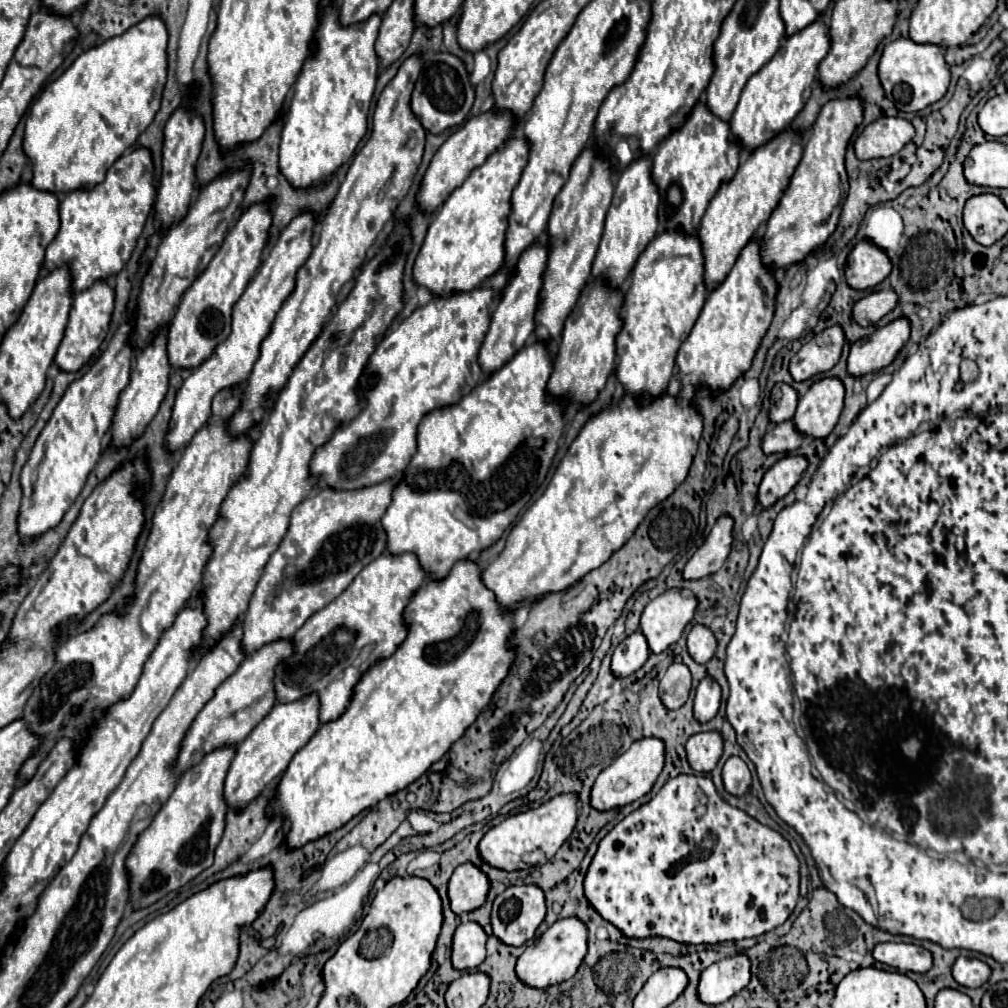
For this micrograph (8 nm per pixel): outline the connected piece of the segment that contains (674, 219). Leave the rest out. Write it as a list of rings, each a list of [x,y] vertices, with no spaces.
[[[698,101],[686,115],[686,121],[670,131],[652,155],[652,177],[660,189],[658,231],[668,231],[680,225],[688,233],[694,233],[720,183],[736,173],[740,153],[742,143],[732,135],[730,121],[716,117],[706,103]]]

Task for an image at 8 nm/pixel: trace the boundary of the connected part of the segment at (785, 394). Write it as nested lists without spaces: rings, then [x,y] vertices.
[[[776,383],[770,393],[770,423],[784,423],[794,417],[798,405],[796,391],[786,383]]]

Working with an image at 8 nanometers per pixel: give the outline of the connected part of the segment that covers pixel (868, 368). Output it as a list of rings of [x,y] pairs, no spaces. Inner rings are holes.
[[[896,319],[882,329],[876,329],[866,339],[860,339],[850,347],[848,355],[848,373],[852,377],[864,377],[876,373],[882,367],[890,365],[898,351],[910,337],[908,319]]]

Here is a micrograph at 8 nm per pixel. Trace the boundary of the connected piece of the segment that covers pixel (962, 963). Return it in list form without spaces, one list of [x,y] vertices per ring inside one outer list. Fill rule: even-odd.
[[[958,957],[952,965],[952,975],[962,987],[982,987],[990,977],[990,967],[980,959]]]

